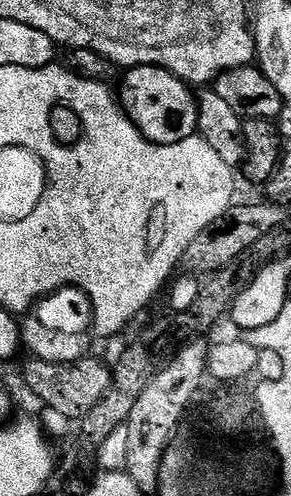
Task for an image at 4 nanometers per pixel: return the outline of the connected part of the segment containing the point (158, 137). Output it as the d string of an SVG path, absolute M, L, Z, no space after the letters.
M136 65L125 70L120 107L126 118L154 145L171 145L198 131L198 99L195 90L176 75L155 65Z

